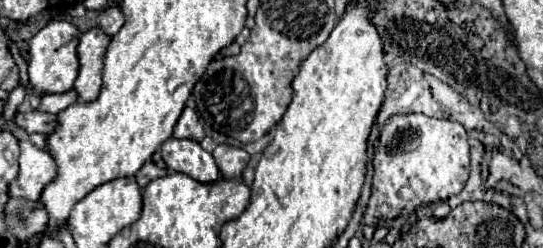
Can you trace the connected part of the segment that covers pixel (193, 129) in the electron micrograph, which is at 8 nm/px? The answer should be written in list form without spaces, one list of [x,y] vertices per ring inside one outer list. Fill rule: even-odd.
[[[185,108],[183,110],[183,114],[181,114],[181,118],[177,120],[177,126],[175,126],[175,130],[173,130],[173,136],[175,138],[189,138],[189,140],[203,140],[203,136],[205,136],[205,132],[203,132],[203,126],[199,124],[199,118],[197,118],[197,114],[195,114],[195,110],[193,108]]]

